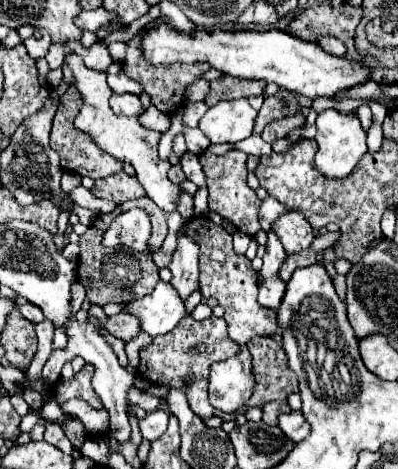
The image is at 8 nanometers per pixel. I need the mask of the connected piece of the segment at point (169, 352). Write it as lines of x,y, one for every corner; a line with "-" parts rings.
189,315
189,317
181,319
179,325
171,333
155,337
153,343
139,353
141,363
139,363
137,373
153,385
169,385
169,387
179,387
179,389
183,387
183,379
187,375
193,375
193,385
189,389
185,389
185,393
189,399
189,407
195,411
195,415
199,415
201,419
209,419
209,417
217,415
223,421
233,421
233,415
211,407
211,403
207,399
207,373
209,373
211,363
223,361
229,357
229,353
239,351
239,347
227,337
225,331
227,331
227,323
215,315
211,315
203,321
195,321

